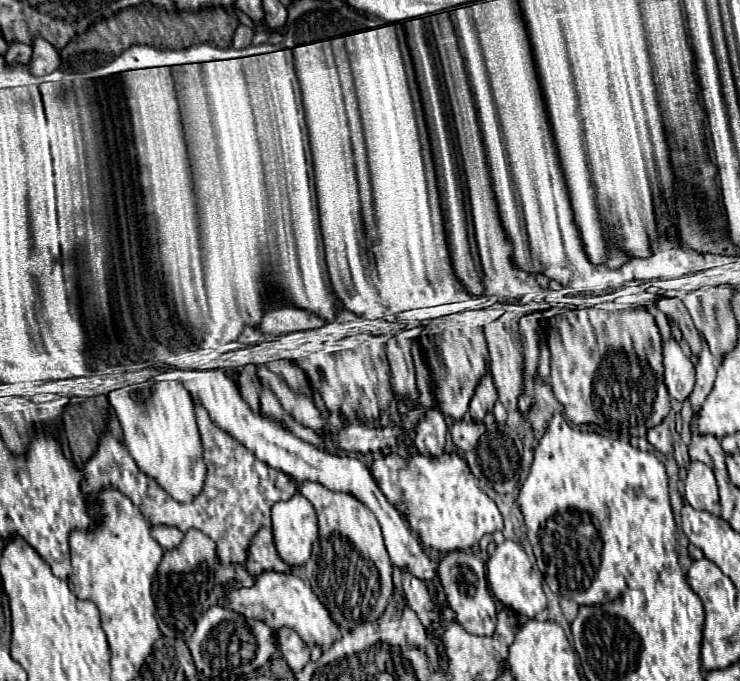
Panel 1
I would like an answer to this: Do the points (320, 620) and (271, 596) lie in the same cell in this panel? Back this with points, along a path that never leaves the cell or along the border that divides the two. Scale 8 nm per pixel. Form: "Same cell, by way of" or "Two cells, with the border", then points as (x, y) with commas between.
Same cell, by way of (300, 612)

